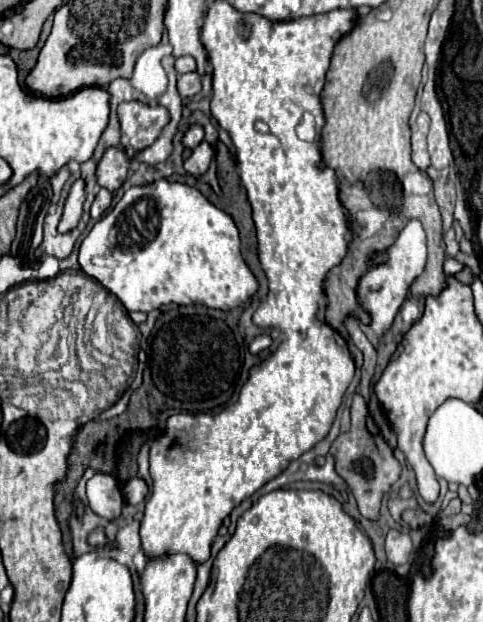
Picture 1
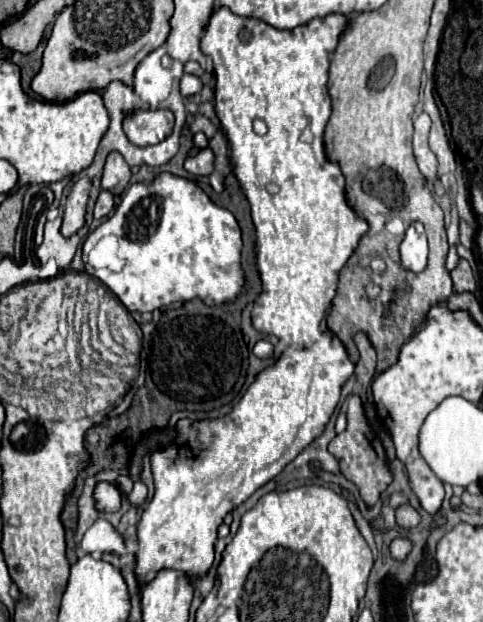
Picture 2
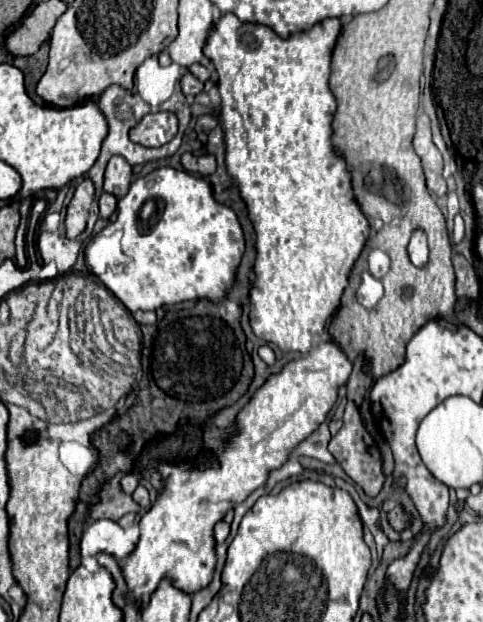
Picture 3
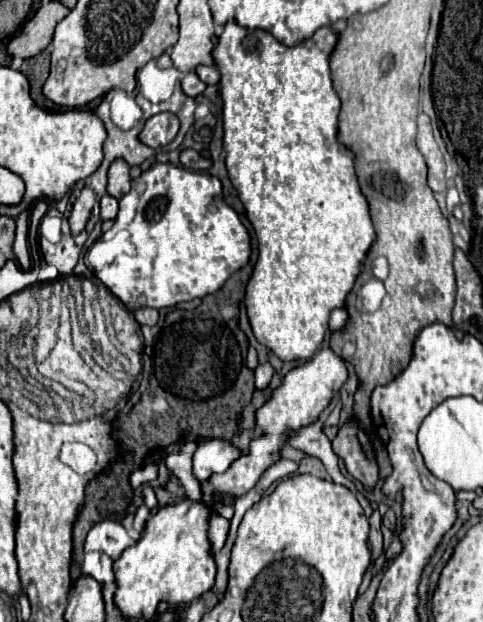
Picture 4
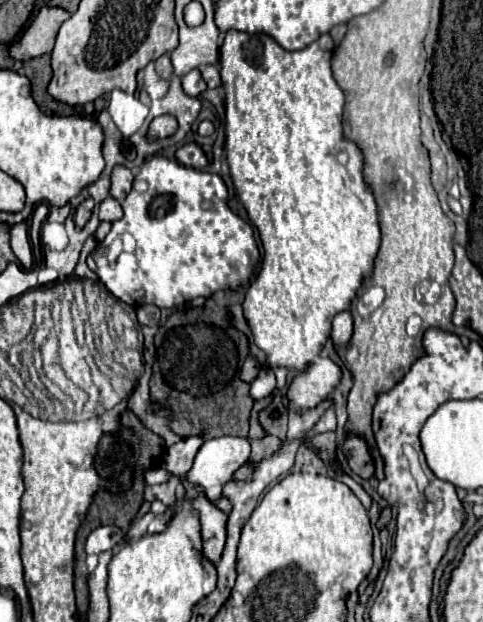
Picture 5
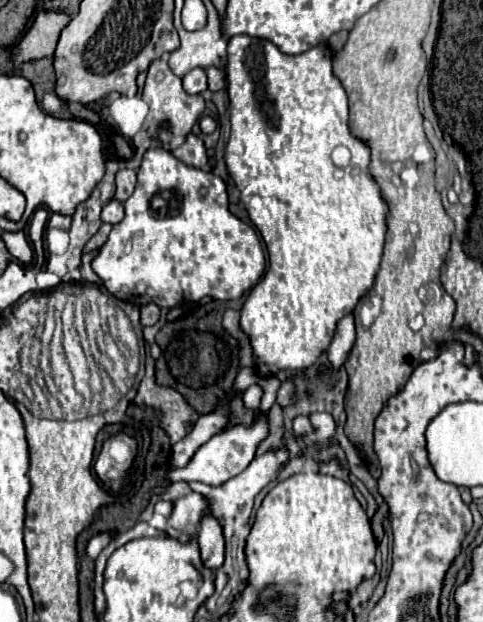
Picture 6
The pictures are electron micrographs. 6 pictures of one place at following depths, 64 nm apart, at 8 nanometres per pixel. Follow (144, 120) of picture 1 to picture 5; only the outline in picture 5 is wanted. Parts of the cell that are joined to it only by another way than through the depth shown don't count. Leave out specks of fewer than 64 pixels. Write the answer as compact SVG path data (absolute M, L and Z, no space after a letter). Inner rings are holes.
M158 116L150 124L150 138L166 138L176 132L178 124L172 116Z

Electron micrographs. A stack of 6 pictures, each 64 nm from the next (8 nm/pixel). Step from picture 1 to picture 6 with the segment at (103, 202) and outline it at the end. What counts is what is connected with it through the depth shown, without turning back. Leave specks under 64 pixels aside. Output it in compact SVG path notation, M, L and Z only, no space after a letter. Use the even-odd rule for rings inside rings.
M110 200L110 204L106 204L102 208L102 222L110 222L110 224L118 224L124 218L124 206L118 200Z

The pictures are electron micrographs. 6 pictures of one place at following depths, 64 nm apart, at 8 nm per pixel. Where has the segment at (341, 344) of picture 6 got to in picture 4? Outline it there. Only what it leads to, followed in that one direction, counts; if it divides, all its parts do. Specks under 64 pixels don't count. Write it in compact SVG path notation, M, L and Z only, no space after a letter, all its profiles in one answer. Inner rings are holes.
M338 308L332 312L332 318L330 318L330 330L332 332L342 332L346 328L346 322L348 322L348 312L344 308Z

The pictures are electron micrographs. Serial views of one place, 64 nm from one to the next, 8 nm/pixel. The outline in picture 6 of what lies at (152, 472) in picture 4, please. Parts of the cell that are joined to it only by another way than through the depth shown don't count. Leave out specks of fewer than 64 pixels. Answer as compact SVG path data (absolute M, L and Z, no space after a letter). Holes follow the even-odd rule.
M254 420L250 426L244 426L244 424L230 426L228 430L212 436L206 444L202 444L184 468L176 468L170 472L170 478L172 480L186 480L186 482L198 480L198 482L204 482L210 486L220 486L226 480L238 476L254 460L256 450L266 436L268 436L268 422L266 420Z

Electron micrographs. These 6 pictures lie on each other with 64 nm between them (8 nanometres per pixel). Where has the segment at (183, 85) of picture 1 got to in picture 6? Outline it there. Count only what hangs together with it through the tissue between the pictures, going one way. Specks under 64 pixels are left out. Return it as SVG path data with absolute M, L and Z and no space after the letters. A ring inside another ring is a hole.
M194 68L190 70L184 78L184 90L188 94L202 94L208 90L208 80L206 80L206 70L204 68Z

